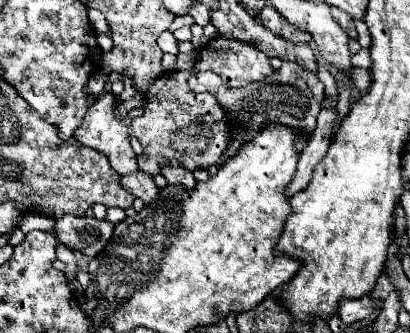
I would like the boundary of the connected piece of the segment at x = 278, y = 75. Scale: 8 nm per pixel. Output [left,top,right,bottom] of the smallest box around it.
[188,62,324,166]

